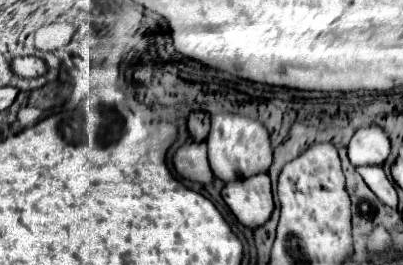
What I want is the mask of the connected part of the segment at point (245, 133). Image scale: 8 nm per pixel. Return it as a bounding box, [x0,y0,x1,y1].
[208,113,272,181]

